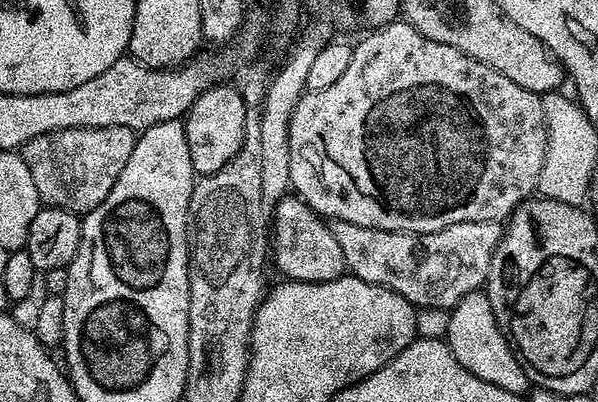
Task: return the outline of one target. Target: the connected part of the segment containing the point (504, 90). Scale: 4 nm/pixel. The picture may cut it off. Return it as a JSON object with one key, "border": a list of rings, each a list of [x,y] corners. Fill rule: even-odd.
{"border":[[[403,18],[391,24],[371,29],[369,36],[355,41],[348,69],[327,90],[305,91],[294,106],[290,118],[290,178],[295,195],[305,200],[319,216],[329,221],[354,222],[354,226],[370,226],[391,232],[437,232],[458,222],[507,221],[519,204],[523,204],[536,192],[538,174],[546,158],[548,127],[544,121],[544,101],[541,93],[522,90],[518,82],[510,82],[506,74],[498,74],[490,66],[446,46],[426,38]]]}

